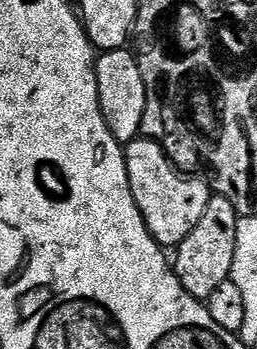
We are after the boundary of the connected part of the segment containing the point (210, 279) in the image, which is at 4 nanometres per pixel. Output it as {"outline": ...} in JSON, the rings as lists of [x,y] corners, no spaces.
{"outline":[[[213,194],[207,202],[207,210],[203,210],[203,218],[199,218],[199,226],[183,238],[183,242],[175,249],[175,271],[183,290],[196,300],[208,301],[215,289],[223,286],[223,282],[233,275],[235,262],[235,242],[239,230],[239,217],[235,206],[227,202],[227,198]]]}

